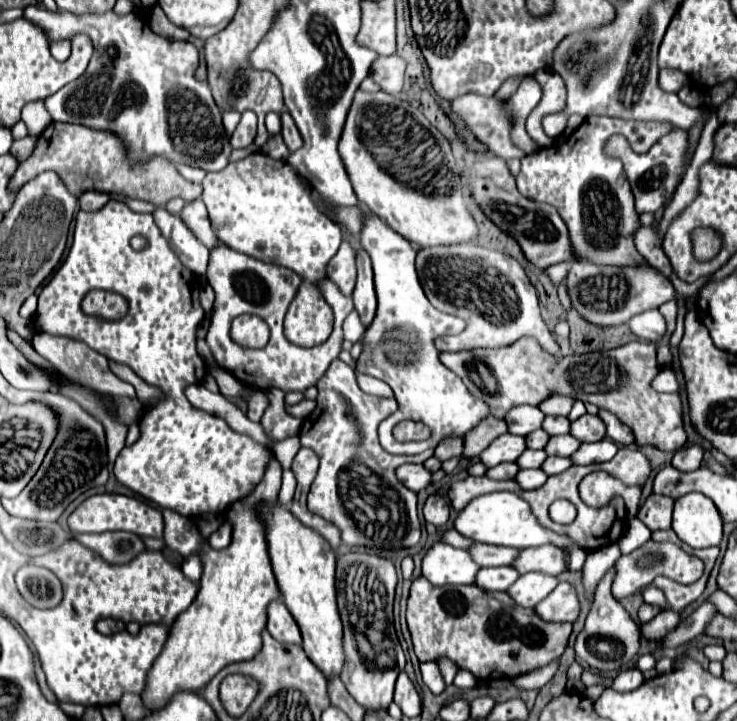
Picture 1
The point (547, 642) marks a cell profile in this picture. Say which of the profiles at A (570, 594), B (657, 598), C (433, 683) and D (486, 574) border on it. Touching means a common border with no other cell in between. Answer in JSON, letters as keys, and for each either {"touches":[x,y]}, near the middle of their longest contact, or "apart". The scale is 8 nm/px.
{"A":{"touches":[550,620]},"B":"apart","C":{"touches":[427,661]},"D":{"touches":[488,590]}}

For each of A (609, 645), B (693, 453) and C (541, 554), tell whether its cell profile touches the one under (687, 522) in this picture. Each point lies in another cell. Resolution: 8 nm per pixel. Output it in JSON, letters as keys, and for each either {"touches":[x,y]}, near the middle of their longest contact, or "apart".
{"A":"apart","B":"apart","C":"apart"}

